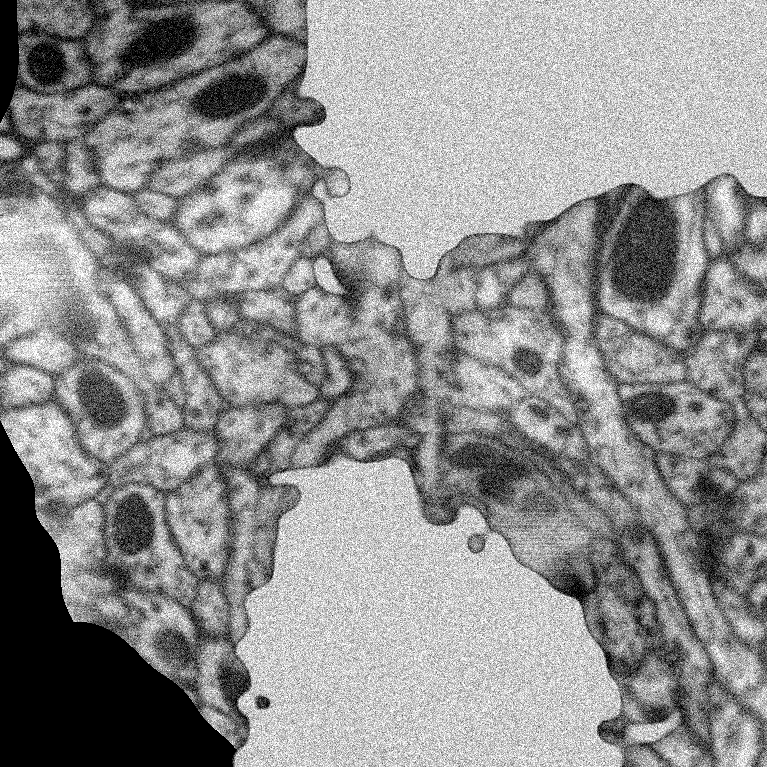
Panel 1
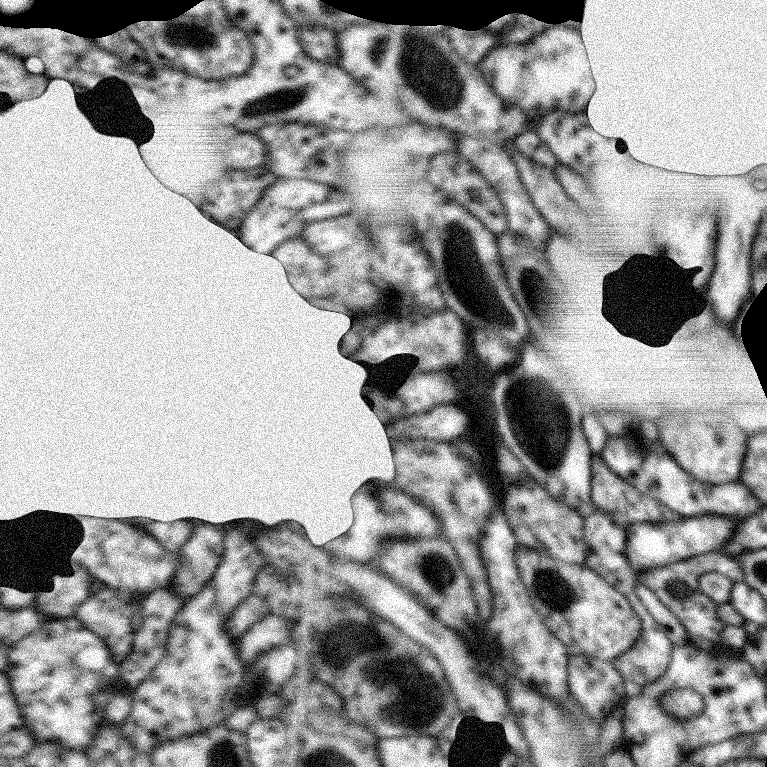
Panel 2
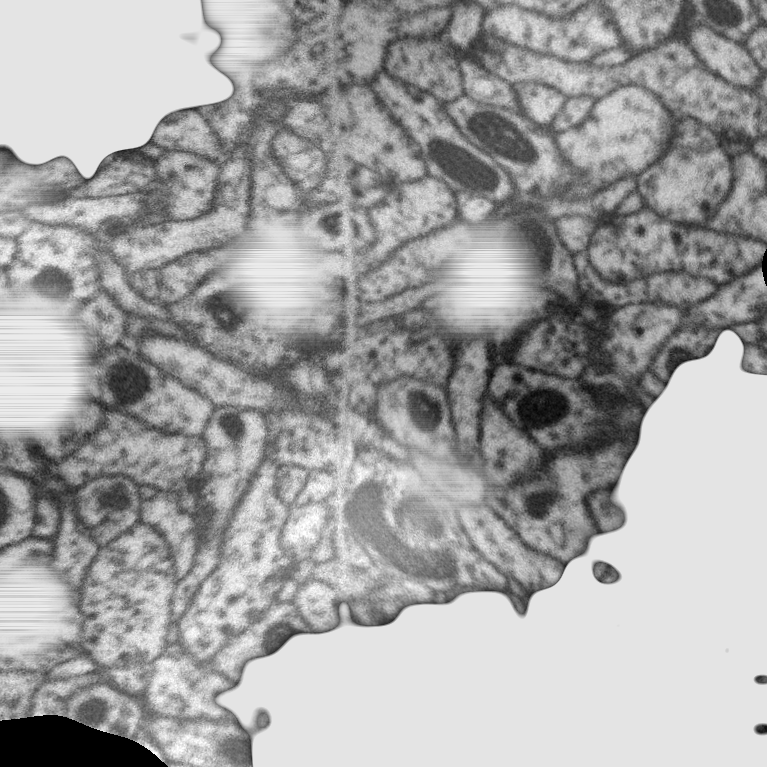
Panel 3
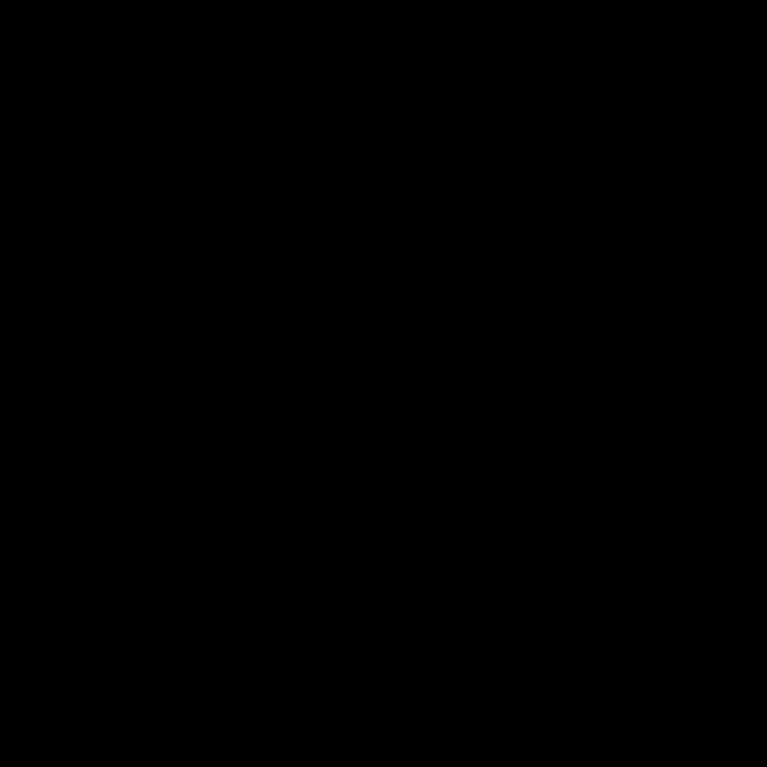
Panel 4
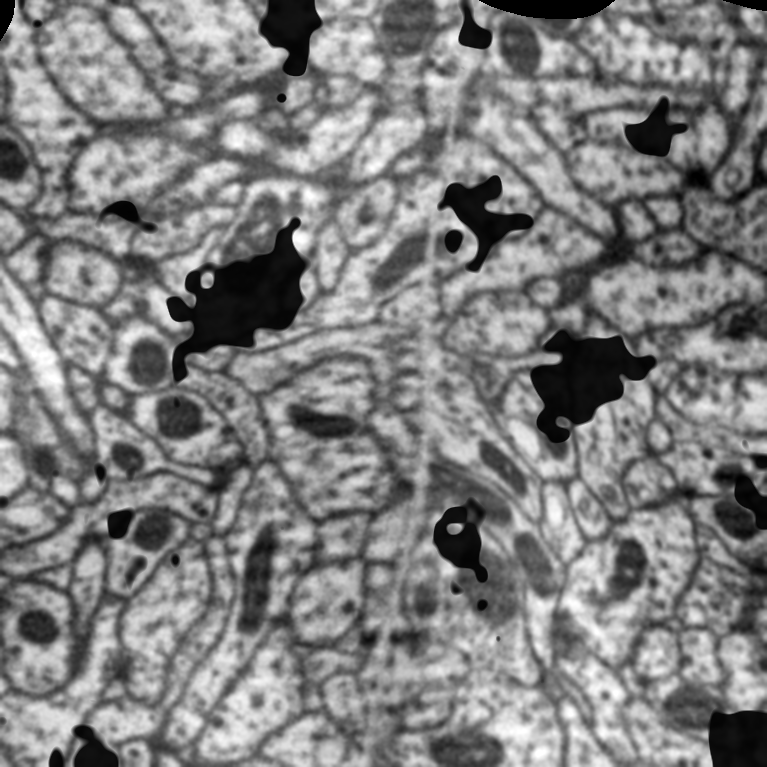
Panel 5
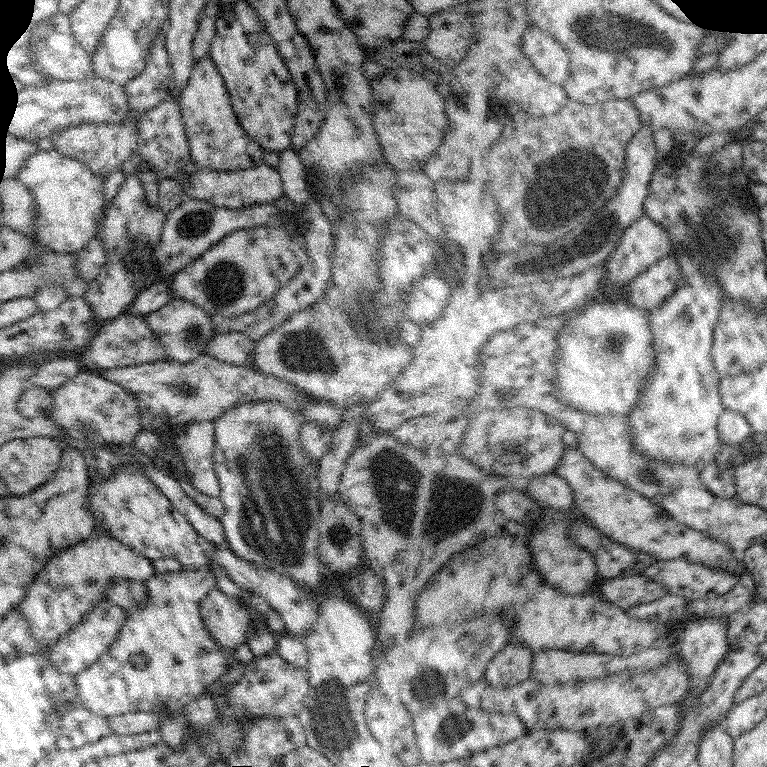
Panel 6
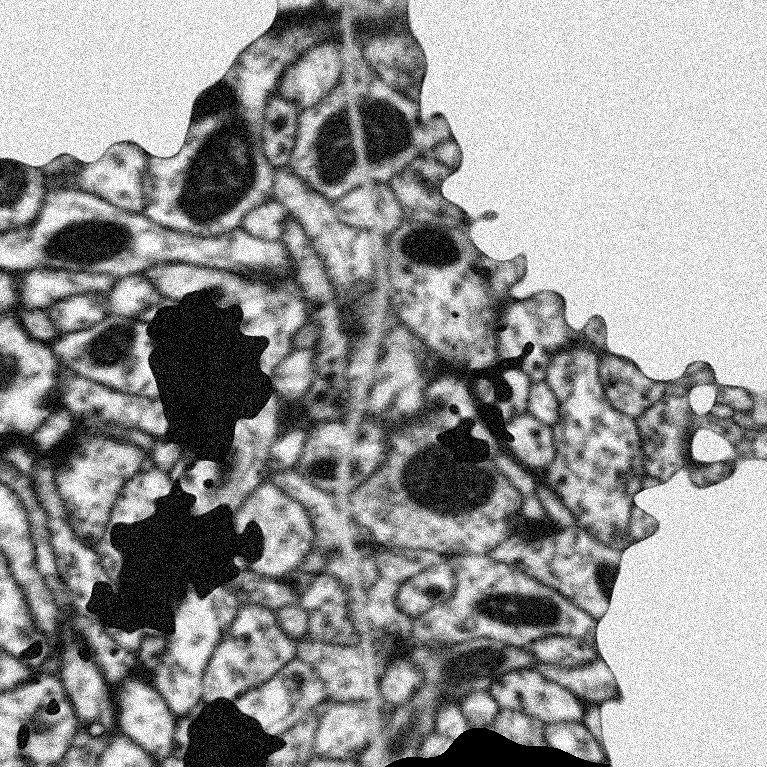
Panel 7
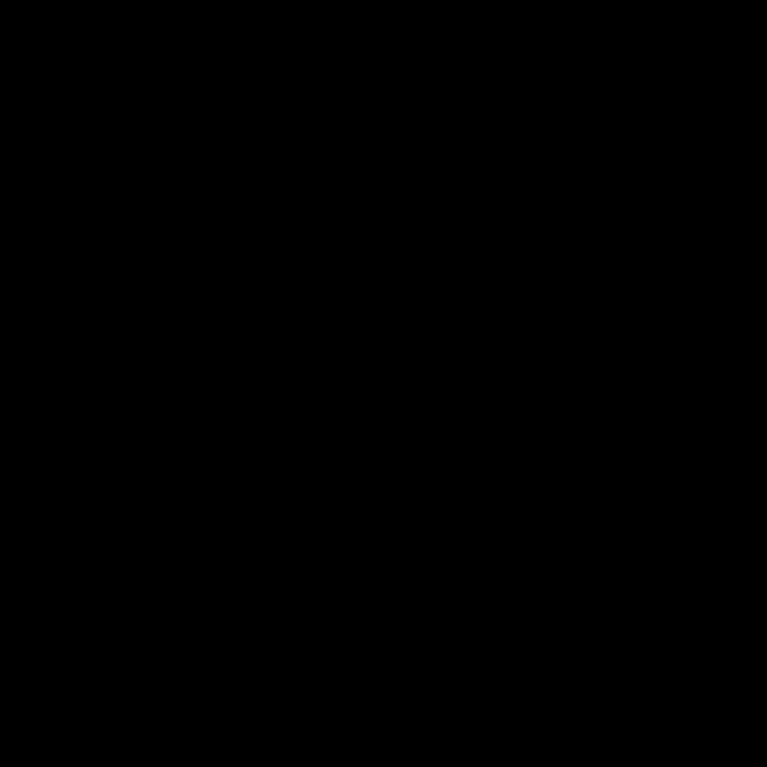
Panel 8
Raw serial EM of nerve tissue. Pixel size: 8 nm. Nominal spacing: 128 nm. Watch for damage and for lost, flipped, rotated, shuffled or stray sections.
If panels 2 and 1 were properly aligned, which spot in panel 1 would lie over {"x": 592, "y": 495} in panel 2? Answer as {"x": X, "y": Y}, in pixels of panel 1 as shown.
{"x": 706, "y": 317}

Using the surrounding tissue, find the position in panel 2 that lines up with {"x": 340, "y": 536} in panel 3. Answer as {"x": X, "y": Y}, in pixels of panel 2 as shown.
{"x": 301, "y": 681}

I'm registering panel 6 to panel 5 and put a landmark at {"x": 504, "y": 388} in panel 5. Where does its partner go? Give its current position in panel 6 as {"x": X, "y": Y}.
{"x": 538, "y": 376}

